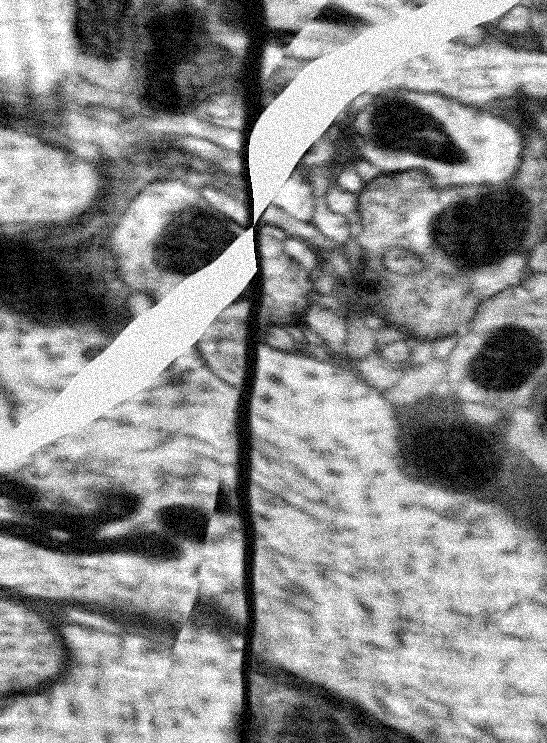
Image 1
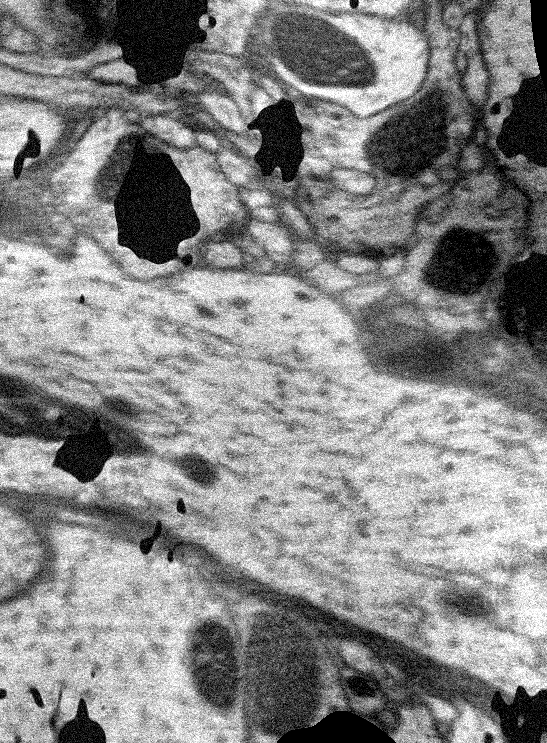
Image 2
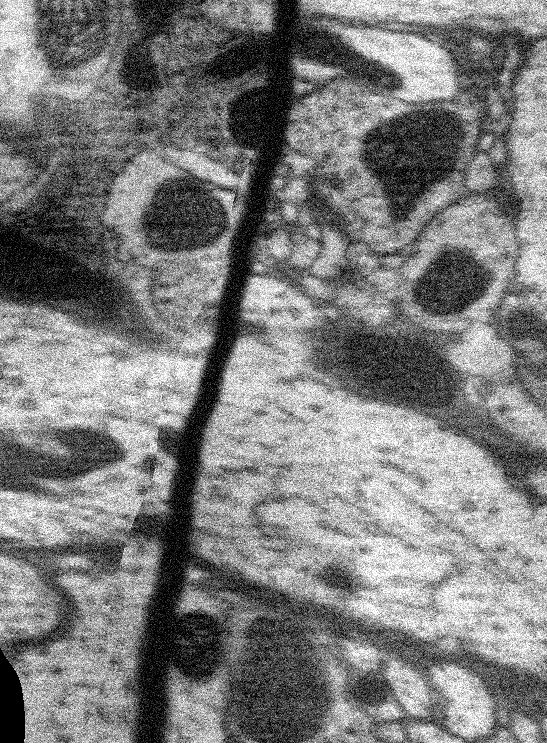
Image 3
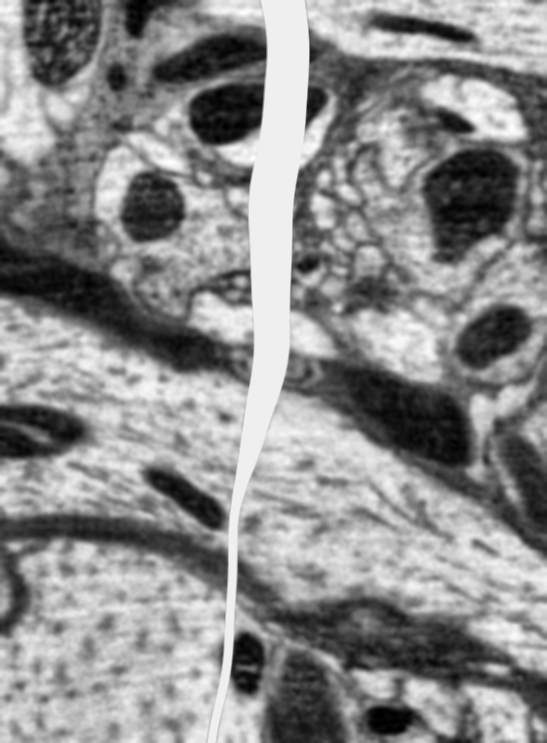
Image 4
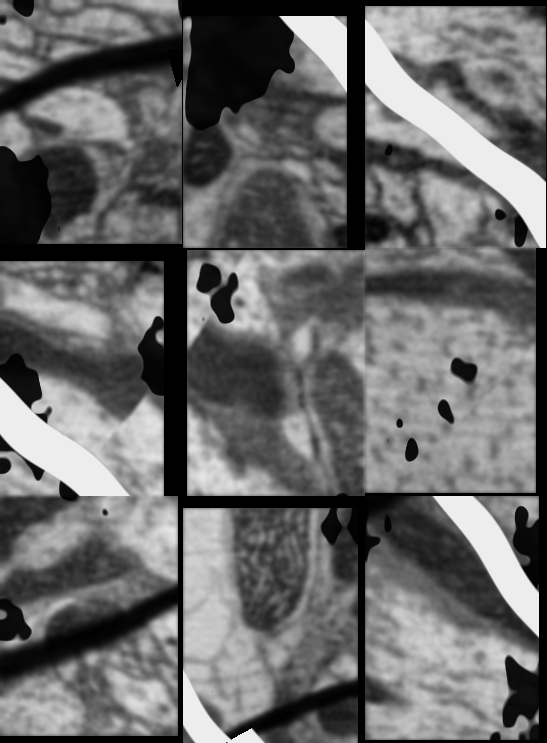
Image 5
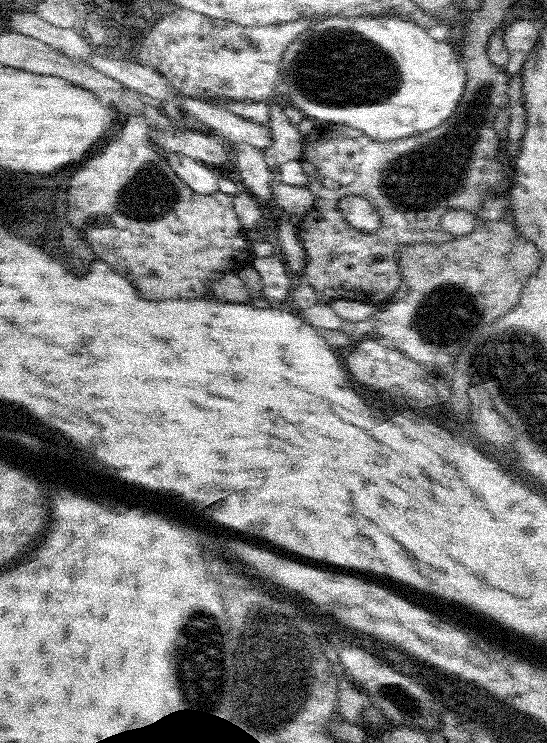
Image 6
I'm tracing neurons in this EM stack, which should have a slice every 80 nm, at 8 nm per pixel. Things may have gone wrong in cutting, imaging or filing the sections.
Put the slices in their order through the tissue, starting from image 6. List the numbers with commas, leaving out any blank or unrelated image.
6, 2, 1, 3, 4, 5

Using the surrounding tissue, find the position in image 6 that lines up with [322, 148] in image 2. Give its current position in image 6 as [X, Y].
[332, 177]

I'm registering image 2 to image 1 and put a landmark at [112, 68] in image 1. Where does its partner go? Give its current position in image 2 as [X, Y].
[49, 22]

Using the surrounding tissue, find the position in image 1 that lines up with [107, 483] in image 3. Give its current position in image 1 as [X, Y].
[120, 537]

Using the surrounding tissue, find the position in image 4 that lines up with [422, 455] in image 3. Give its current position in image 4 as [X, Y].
[448, 507]

